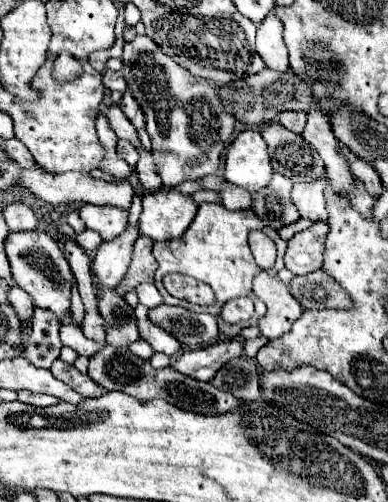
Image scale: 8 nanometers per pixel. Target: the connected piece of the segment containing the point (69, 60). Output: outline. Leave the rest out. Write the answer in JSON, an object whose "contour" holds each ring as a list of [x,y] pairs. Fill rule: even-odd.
{"contour":[[[61,52],[55,60],[55,68],[53,68],[53,76],[59,80],[59,82],[65,82],[65,80],[73,80],[75,76],[81,74],[81,66],[77,64],[77,60],[67,54],[67,52]]]}

